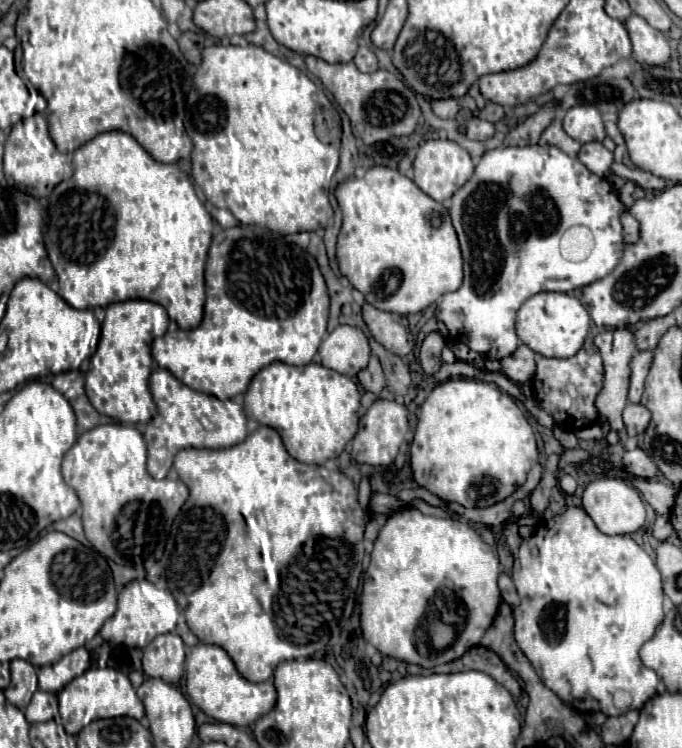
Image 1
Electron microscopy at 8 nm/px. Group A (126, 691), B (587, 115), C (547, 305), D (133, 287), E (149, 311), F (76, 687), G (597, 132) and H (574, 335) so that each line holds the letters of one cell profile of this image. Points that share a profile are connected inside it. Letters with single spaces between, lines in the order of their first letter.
A F
B G
C H
D
E

